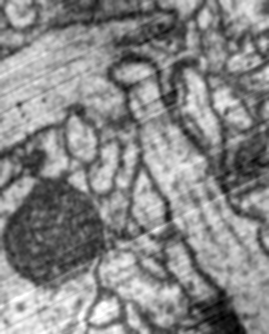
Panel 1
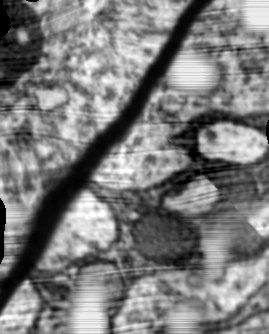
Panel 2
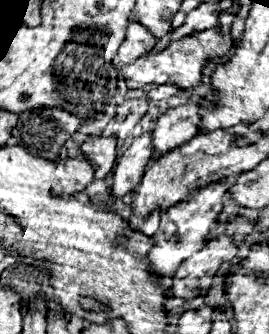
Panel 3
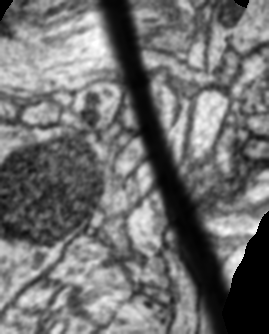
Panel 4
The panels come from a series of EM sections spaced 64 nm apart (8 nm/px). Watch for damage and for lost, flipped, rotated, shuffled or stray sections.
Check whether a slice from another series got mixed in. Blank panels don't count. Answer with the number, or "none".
2

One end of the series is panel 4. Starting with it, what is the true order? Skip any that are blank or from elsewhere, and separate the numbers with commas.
4, 1, 3

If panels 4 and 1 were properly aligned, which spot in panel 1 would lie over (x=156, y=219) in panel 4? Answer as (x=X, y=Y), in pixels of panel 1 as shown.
(x=160, y=205)

